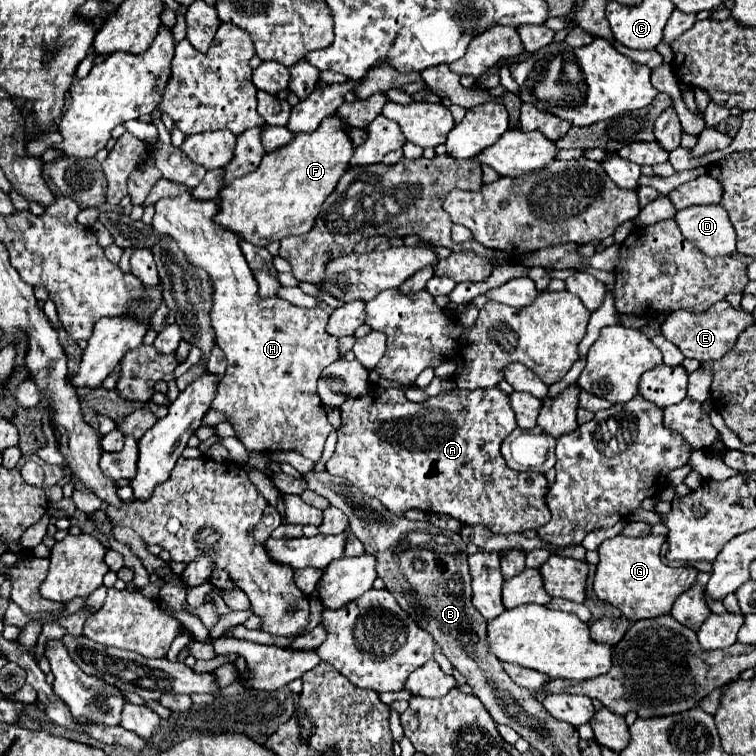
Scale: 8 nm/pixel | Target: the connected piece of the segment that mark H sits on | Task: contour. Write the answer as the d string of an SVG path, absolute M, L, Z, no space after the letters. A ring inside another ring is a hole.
M182 193L178 197L160 199L154 207L154 231L174 237L186 259L194 267L200 267L208 273L214 289L210 319L216 333L216 343L224 351L228 367L220 381L216 399L212 401L212 409L226 415L226 421L234 427L236 437L240 439L240 443L244 443L248 451L268 455L276 451L296 451L306 459L318 463L320 453L324 449L324 441L332 431L332 425L326 419L326 411L322 409L322 401L316 393L316 381L322 369L340 357L338 339L332 339L332 335L328 335L326 331L330 317L328 311L324 311L322 307L302 309L280 297L260 297L258 283L238 247L238 237L214 221L218 213L216 203L194 201L190 193Z

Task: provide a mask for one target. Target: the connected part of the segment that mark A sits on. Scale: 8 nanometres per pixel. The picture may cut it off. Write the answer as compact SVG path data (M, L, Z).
M374 383L372 393L368 391L356 399L344 401L340 405L340 413L342 413L342 427L338 429L336 451L334 451L332 459L326 463L326 469L330 475L338 475L342 479L348 479L364 495L376 497L390 513L404 515L408 509L422 509L426 513L446 513L464 525L486 525L496 535L512 535L512 533L522 533L526 529L540 529L544 523L548 523L550 511L544 503L544 495L546 495L546 487L548 487L546 477L542 473L532 473L532 471L526 471L526 473L512 471L510 467L506 467L504 457L500 455L500 443L514 431L514 427L518 427L518 425L514 425L514 411L512 411L510 399L504 391L500 391L496 387L492 387L488 391L484 391L484 389L480 389L480 391L450 389L450 391L444 391L442 395L428 397L424 403L412 403L404 397L404 391L400 387L380 387Z

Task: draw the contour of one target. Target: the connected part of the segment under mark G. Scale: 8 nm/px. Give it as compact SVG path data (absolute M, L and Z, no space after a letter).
M616 535L606 539L598 547L600 563L594 575L594 593L612 605L618 605L628 619L650 619L670 613L672 603L682 591L688 591L696 579L694 567L668 567L660 556L662 543L666 538L661 535L626 537Z

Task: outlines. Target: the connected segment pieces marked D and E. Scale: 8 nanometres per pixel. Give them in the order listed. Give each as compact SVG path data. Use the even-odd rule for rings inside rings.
M696 205L680 209L674 217L684 239L694 243L708 257L736 253L736 231L720 205Z
M720 301L702 315L694 315L684 309L670 313L666 321L662 323L662 335L668 341L672 341L684 353L684 357L692 357L698 361L714 361L714 359L724 357L736 345L738 335L752 323L754 319L750 313L736 311L728 301Z

